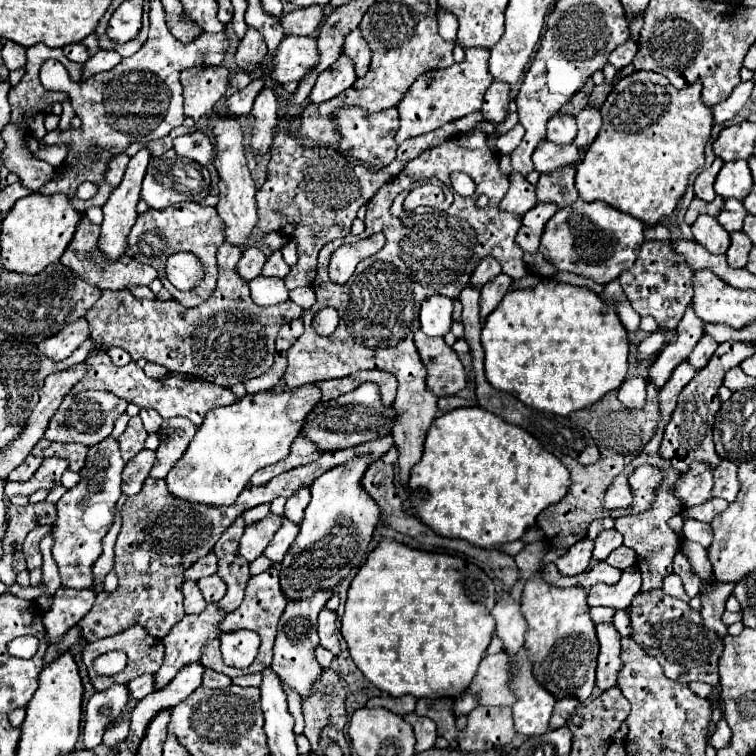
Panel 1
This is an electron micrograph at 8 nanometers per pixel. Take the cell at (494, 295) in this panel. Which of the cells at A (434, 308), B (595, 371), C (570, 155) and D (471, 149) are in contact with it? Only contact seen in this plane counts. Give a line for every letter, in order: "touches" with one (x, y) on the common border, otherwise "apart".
A: apart
B: touches (497, 305)
C: apart
D: touches (508, 275)

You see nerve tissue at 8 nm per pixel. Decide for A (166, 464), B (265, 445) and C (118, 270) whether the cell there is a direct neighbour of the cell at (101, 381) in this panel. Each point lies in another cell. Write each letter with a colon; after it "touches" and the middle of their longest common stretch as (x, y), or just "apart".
A: touches (183, 417)
B: touches (214, 409)
C: apart

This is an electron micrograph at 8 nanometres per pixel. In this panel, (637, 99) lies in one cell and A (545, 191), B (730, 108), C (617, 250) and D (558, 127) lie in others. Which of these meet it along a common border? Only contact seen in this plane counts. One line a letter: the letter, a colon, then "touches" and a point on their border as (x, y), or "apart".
A: touches (574, 181)
B: touches (712, 114)
C: touches (616, 208)
D: apart

